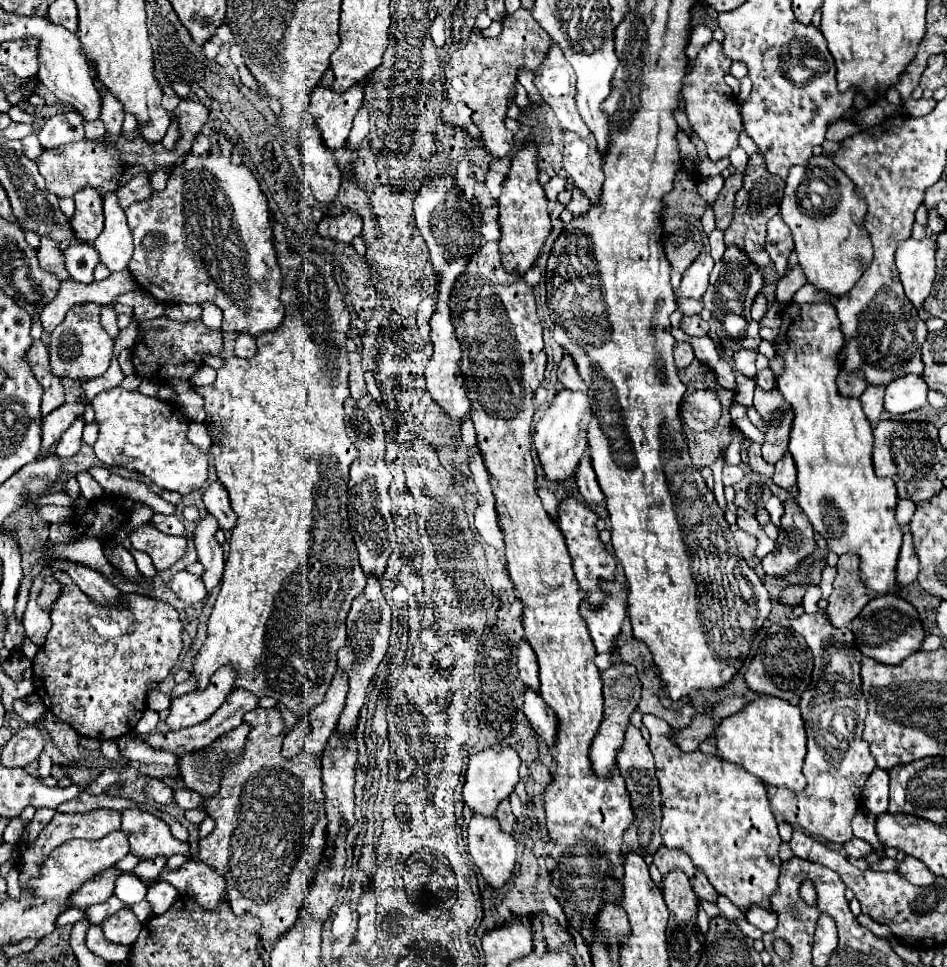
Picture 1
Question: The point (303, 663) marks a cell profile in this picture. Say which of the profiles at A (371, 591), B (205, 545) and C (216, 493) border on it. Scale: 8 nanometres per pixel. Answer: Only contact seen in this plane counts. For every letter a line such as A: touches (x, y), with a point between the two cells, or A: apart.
A: touches (345, 621)
B: touches (222, 573)
C: touches (229, 502)

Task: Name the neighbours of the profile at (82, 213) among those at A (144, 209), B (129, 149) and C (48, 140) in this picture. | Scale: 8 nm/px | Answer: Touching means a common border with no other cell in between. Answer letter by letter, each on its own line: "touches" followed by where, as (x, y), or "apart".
A: apart
B: touches (86, 188)
C: apart

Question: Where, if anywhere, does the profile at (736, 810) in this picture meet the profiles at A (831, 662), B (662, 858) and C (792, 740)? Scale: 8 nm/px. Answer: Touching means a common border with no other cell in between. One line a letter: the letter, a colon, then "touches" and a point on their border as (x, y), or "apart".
A: touches (771, 809)
B: touches (683, 852)
C: touches (743, 768)

